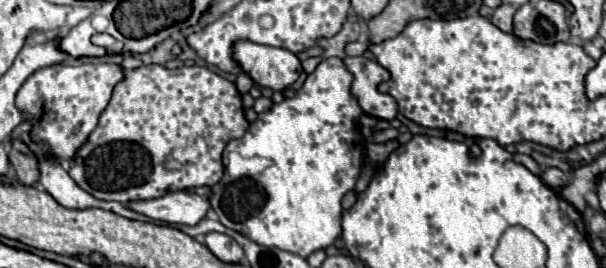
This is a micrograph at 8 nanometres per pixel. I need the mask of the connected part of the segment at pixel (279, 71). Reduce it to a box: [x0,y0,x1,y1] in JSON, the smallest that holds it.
[233,41,303,91]

